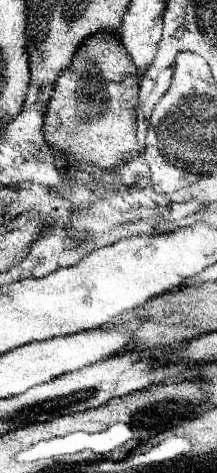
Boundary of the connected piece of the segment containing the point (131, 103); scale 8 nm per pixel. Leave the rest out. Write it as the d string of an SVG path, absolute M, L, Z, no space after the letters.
M99 32L91 38L85 38L79 50L75 52L71 68L63 70L55 80L51 90L51 100L47 104L47 130L45 140L65 154L65 158L57 158L57 164L63 166L69 160L87 160L101 168L111 168L119 162L127 162L137 154L137 136L135 136L135 106L139 94L139 74L127 50L119 42L115 32Z

